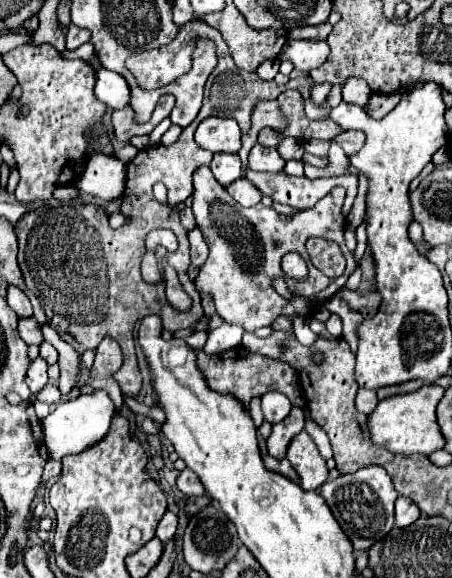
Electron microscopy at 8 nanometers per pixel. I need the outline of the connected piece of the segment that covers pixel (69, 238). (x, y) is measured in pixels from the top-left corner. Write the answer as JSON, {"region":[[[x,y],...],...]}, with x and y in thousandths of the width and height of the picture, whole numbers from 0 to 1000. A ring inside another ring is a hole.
{"region":[[[418,38],[398,47],[392,64],[372,78],[345,85],[314,87],[279,102],[279,119],[301,133],[310,154],[350,154],[367,147],[367,140],[385,140],[389,133],[420,123],[420,95],[434,81],[438,66],[462,66],[478,71],[482,92],[482,116],[469,123],[456,157],[451,157],[451,182],[434,209],[403,227],[394,244],[376,254],[350,251],[305,261],[305,268],[281,284],[279,329],[268,365],[283,382],[265,396],[248,396],[239,389],[239,369],[212,351],[142,351],[142,355],[102,355],[102,372],[53,372],[35,389],[35,407],[44,420],[40,455],[58,483],[58,497],[84,510],[106,545],[111,566],[128,573],[128,580],[155,593],[173,611],[190,607],[195,600],[217,600],[230,583],[248,583],[261,590],[274,628],[252,645],[265,673],[279,676],[288,687],[310,680],[314,652],[301,625],[296,604],[296,562],[319,542],[350,542],[354,552],[367,559],[372,573],[412,569],[434,559],[451,538],[442,531],[442,510],[434,507],[429,490],[416,483],[412,465],[420,458],[416,441],[416,407],[398,386],[394,365],[385,355],[407,351],[425,337],[425,299],[442,285],[460,285],[469,279],[469,265],[438,254],[429,244],[429,227],[438,213],[469,199],[504,199],[513,206],[544,206],[553,223],[553,199],[562,178],[571,171],[611,171],[633,154],[655,154],[673,168],[677,199],[686,206],[721,206],[721,192],[730,192],[726,178],[712,185],[695,185],[686,171],[686,130],[664,126],[659,133],[642,137],[633,147],[611,147],[606,140],[584,140],[566,126],[535,123],[518,112],[504,78],[496,74],[491,61],[451,38]],[[341,317],[363,317],[372,327],[367,355],[345,348],[336,337]],[[336,396],[376,396],[394,410],[394,431],[381,438],[381,462],[389,462],[398,490],[407,503],[425,517],[420,538],[389,538],[367,510],[363,510],[363,483],[350,490],[323,490],[310,476],[310,448],[323,438],[319,413]]]}

